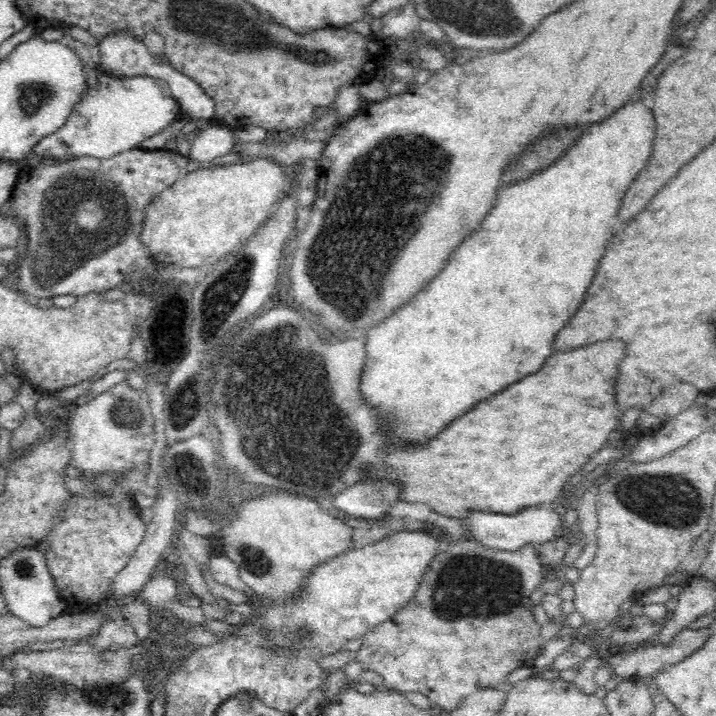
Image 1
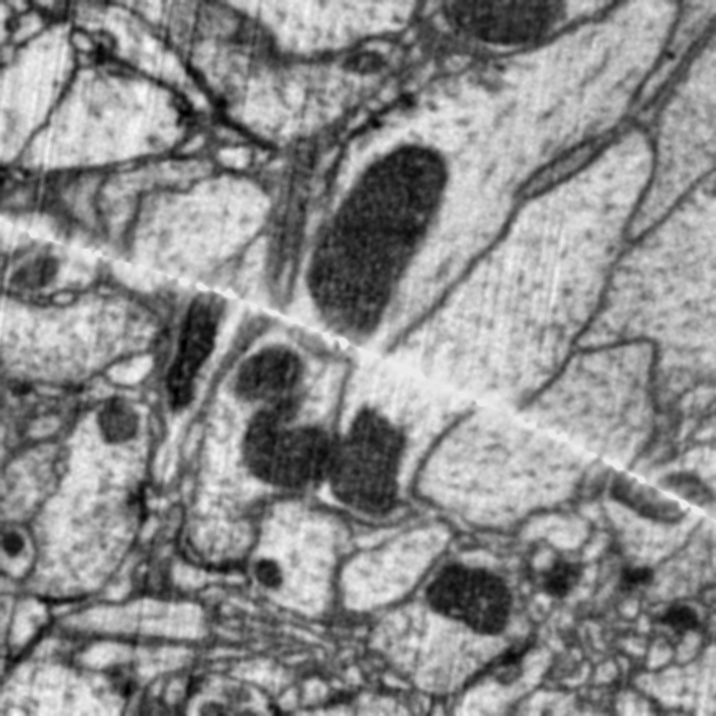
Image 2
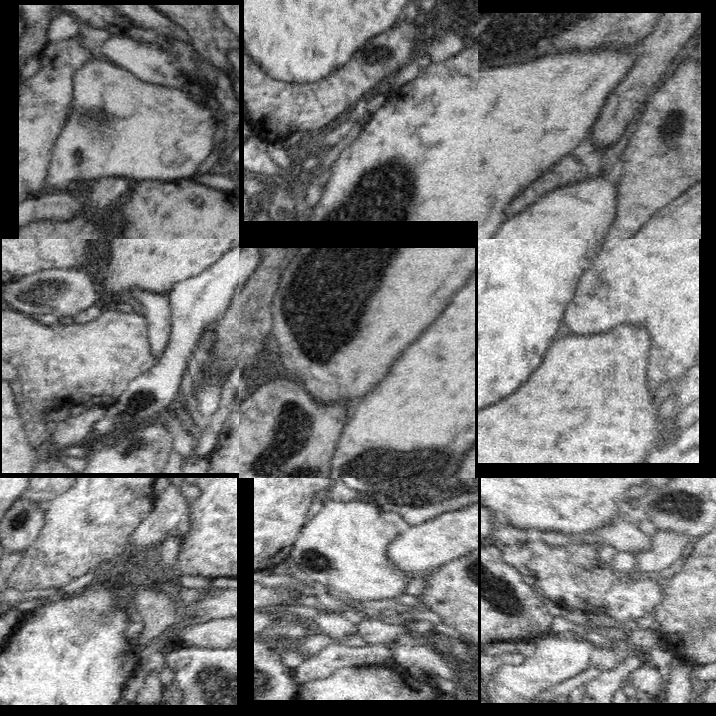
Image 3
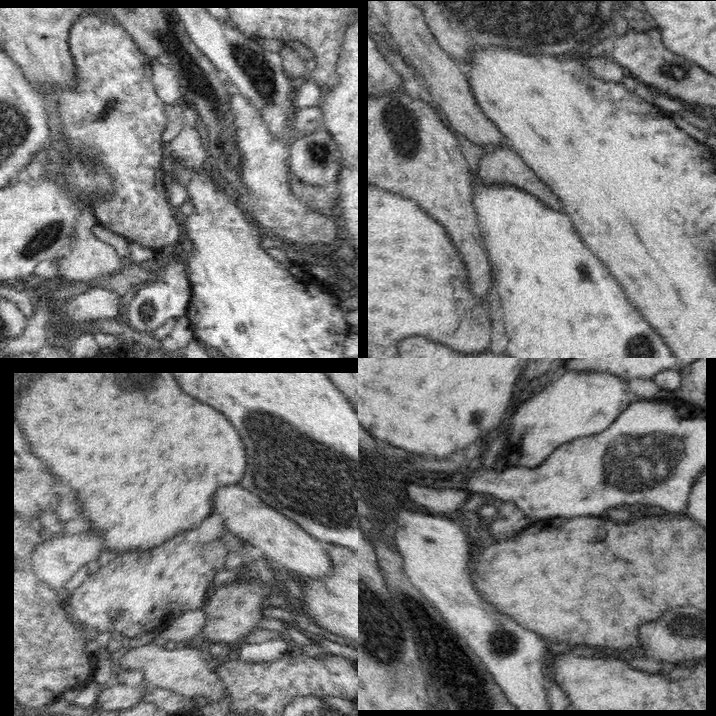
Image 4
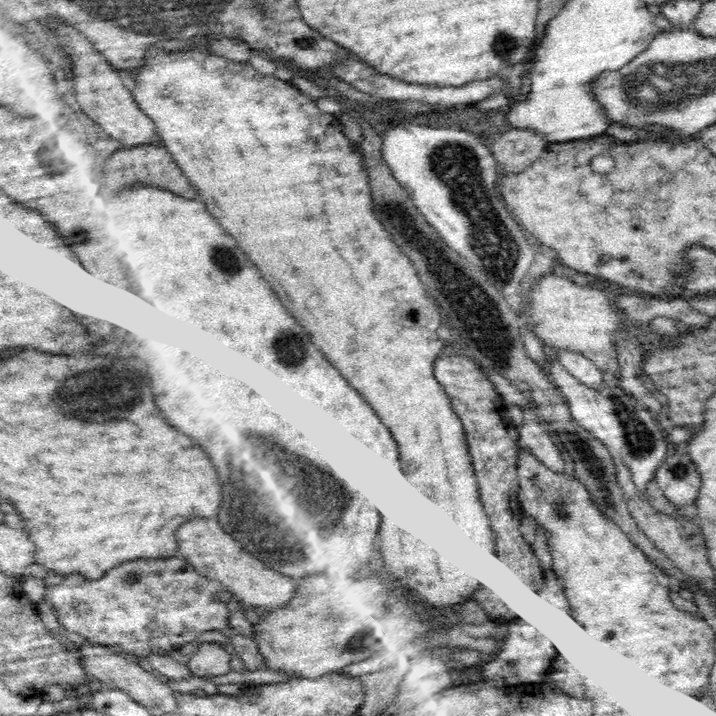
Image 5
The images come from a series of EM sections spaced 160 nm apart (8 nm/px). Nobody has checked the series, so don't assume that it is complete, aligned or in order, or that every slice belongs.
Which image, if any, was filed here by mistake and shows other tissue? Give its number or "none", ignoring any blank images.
none

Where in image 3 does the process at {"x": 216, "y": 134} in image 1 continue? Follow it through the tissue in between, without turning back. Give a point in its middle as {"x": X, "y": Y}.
{"x": 250, "y": 155}

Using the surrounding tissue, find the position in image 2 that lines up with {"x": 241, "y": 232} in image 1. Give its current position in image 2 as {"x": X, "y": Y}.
{"x": 250, "y": 236}

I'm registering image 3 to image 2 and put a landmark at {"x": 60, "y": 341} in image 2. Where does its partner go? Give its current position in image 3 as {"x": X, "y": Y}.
{"x": 79, "y": 355}

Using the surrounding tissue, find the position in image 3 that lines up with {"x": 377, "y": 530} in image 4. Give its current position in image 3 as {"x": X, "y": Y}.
{"x": 320, "y": 181}

